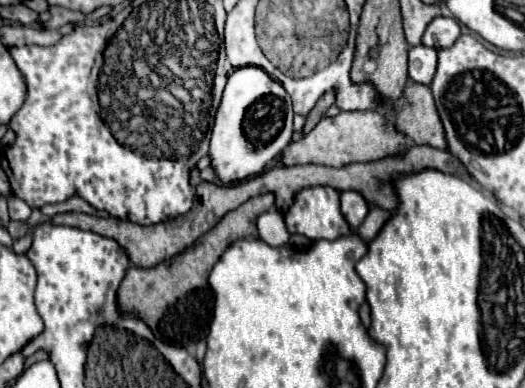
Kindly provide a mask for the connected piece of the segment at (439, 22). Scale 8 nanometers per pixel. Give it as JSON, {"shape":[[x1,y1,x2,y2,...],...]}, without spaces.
{"shape":[[435,18,425,34,423,34,423,44,429,46,429,48,435,48,435,50,441,50,441,48,449,48,457,38,459,38,459,24,457,20,451,20,451,18]]}

